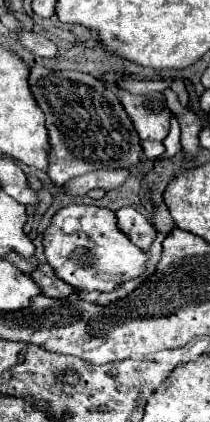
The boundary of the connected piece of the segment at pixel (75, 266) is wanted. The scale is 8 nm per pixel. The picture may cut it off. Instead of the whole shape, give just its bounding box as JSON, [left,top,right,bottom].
[42,205,148,293]

